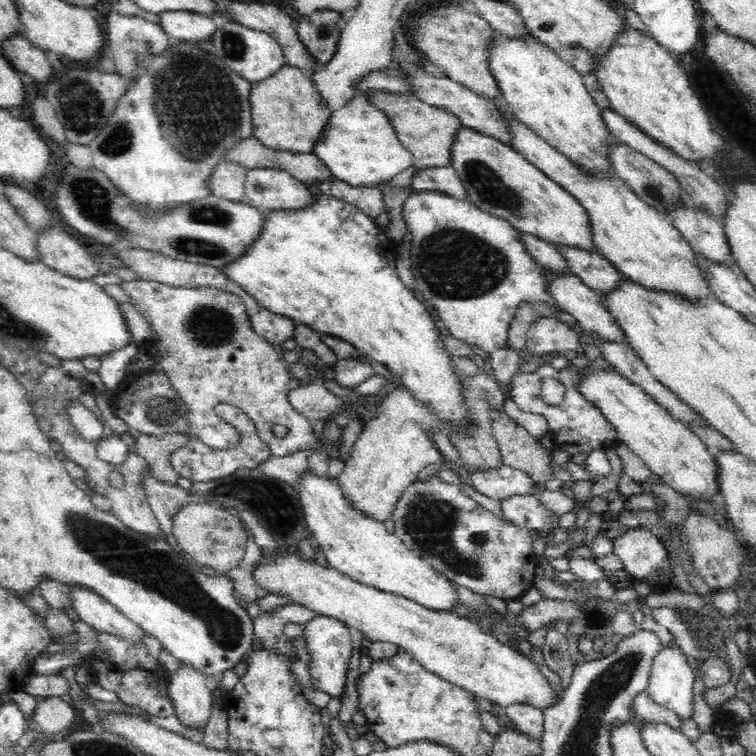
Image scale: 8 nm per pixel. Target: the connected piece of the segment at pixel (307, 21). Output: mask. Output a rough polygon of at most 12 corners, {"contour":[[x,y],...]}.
{"contour":[[318,10],[296,21],[300,41],[318,65],[336,54],[341,13]]}

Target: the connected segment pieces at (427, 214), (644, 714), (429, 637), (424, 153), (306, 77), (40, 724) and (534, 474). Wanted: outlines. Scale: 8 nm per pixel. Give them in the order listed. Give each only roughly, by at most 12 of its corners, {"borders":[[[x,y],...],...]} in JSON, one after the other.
{"borders":[[[412,194],[416,293],[450,335],[508,347],[550,296],[519,231],[469,200]],[[639,692],[631,708],[638,722],[660,722],[680,731],[676,712]],[[296,543],[252,571],[504,708],[558,703],[538,666],[478,623],[383,592]],[[357,90],[384,111],[415,168],[451,164],[462,123],[409,94]],[[288,64],[252,83],[252,136],[312,153],[334,112]],[[60,696],[37,703],[26,727],[53,740],[68,731],[78,709]],[[491,404],[506,465],[536,483],[554,479],[550,450]]]}

